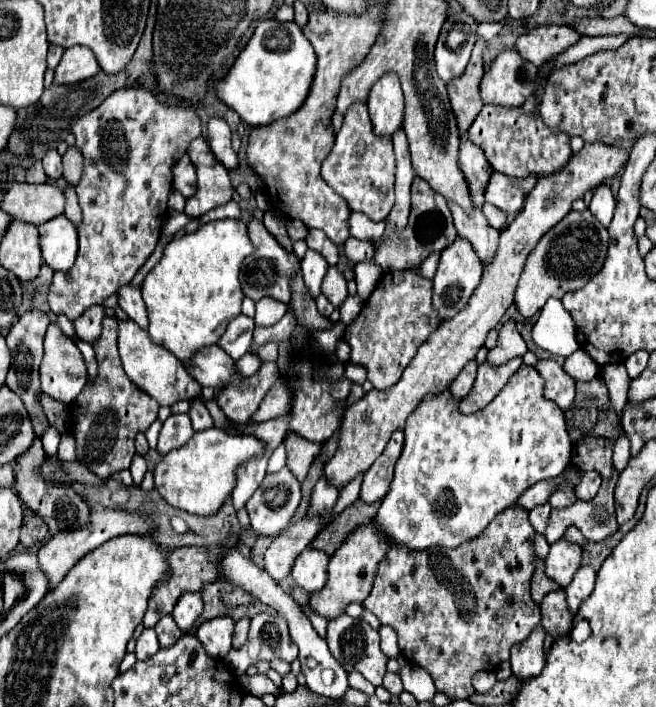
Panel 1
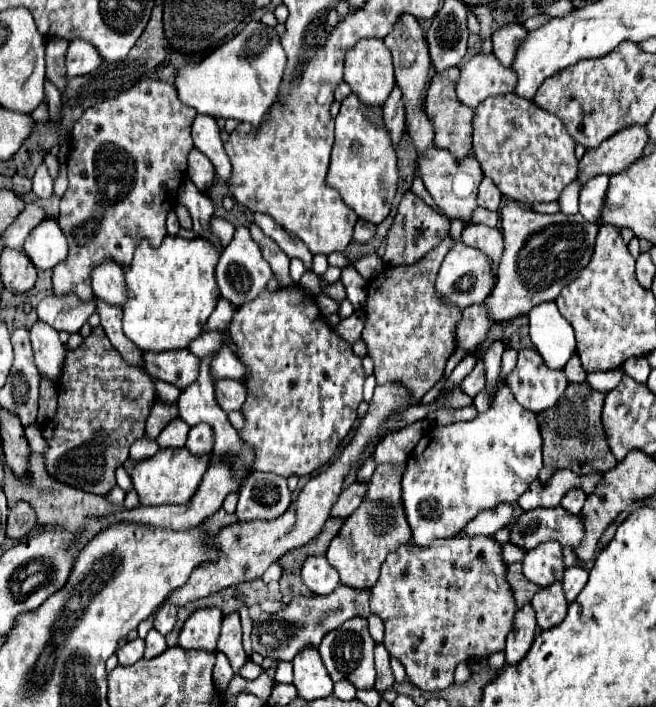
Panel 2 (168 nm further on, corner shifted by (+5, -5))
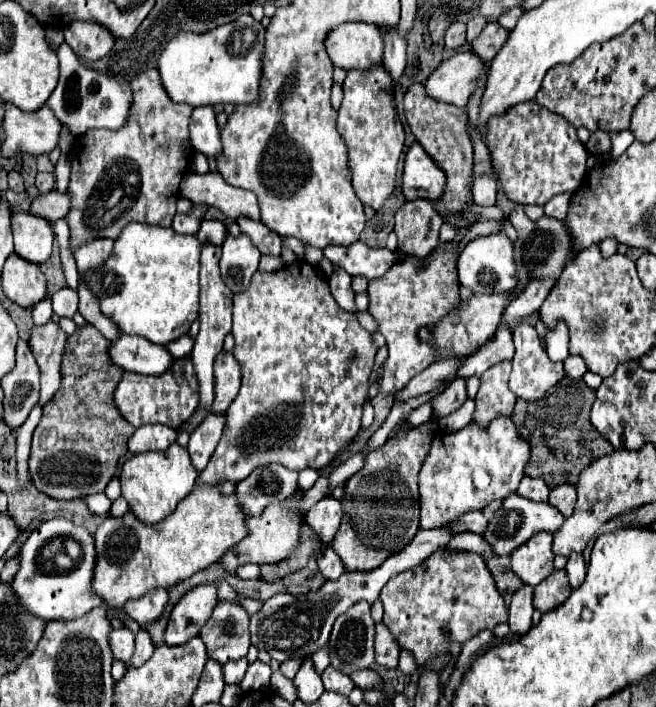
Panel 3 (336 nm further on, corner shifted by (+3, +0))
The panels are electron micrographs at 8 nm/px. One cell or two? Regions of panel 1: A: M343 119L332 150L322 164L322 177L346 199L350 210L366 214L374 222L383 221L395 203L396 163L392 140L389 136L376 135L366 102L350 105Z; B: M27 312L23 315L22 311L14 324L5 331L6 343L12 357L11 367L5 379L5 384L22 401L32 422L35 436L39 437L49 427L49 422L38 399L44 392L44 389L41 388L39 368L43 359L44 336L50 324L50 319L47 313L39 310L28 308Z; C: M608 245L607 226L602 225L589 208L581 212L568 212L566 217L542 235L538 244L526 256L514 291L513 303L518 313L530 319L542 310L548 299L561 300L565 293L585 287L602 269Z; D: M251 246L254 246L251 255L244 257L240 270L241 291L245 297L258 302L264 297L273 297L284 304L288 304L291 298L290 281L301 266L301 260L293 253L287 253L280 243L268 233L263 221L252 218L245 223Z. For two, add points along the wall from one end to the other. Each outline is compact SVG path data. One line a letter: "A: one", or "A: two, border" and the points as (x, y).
A: one
B: one
C: one
D: one

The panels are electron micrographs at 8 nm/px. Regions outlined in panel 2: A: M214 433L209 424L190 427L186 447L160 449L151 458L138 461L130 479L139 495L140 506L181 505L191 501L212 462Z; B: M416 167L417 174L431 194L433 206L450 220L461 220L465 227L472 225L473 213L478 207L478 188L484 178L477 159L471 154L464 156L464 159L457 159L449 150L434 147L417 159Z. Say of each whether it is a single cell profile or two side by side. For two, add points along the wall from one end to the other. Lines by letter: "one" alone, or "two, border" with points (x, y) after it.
A: two, border (186, 446), (194, 454), (211, 455)
B: one

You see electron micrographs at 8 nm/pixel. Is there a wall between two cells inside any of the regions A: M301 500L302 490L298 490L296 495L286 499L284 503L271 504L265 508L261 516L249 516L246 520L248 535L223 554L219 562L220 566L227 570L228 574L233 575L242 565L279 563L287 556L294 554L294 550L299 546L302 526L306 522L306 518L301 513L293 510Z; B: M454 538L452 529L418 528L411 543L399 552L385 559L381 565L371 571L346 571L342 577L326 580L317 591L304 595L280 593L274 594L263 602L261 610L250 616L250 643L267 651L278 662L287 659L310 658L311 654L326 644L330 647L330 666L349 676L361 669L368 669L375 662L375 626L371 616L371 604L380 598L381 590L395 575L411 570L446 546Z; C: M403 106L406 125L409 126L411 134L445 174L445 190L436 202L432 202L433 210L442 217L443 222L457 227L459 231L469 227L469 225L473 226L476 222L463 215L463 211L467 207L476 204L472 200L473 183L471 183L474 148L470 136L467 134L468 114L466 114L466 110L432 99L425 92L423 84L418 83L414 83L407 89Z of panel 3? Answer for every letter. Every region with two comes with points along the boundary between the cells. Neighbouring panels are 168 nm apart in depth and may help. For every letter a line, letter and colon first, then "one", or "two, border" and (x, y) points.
A: one
B: two, border (370, 604), (363, 599), (351, 604), (332, 624), (327, 639), (328, 643)
C: one

